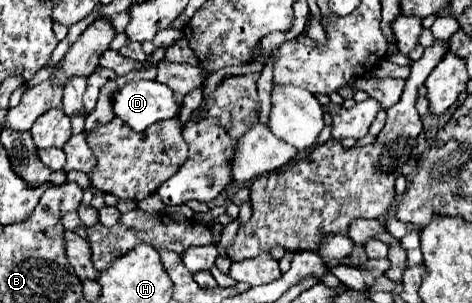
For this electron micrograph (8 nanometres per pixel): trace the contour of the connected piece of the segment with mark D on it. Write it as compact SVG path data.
M153 80L127 82L111 96L115 118L123 120L131 130L143 132L155 122L173 118L179 114L173 92Z

